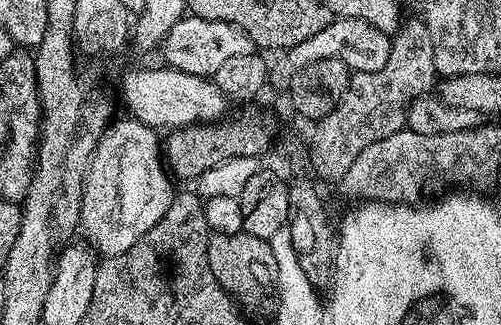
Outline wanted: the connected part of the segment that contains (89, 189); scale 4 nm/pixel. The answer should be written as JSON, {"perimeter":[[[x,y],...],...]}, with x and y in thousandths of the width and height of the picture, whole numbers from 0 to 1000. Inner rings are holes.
{"perimeter":[[[248,357],[240,375],[224,372],[216,385],[214,397],[206,403],[206,418],[200,425],[194,455],[190,458],[190,477],[182,483],[182,511],[174,523],[174,551],[166,569],[166,612],[162,615],[162,665],[158,668],[158,695],[162,698],[162,720],[166,720],[176,748],[200,785],[228,788],[234,782],[248,782],[257,772],[257,763],[265,763],[265,751],[273,751],[273,738],[281,738],[281,726],[289,726],[289,714],[303,708],[313,686],[329,665],[329,652],[337,652],[337,640],[345,628],[349,600],[353,594],[351,575],[341,575],[345,563],[343,538],[337,532],[335,514],[329,508],[329,474],[321,458],[321,425],[315,425],[311,391],[293,388],[287,375],[275,375],[269,363],[259,357]]]}

